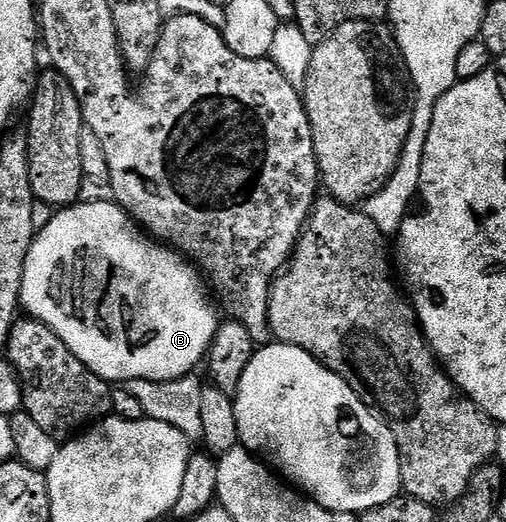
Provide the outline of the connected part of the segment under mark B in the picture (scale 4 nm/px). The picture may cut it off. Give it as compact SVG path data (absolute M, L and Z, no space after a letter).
M78 201L74 206L64 206L56 209L55 214L47 223L42 223L36 233L35 242L29 248L29 256L25 260L25 272L21 280L21 296L19 301L22 309L37 322L44 322L85 364L94 374L101 376L112 384L126 384L133 380L153 380L154 382L168 382L178 378L188 377L195 365L206 359L211 345L215 340L215 333L221 325L220 311L205 285L202 273L179 251L170 246L160 245L156 239L148 236L132 219L118 202L86 202Z

